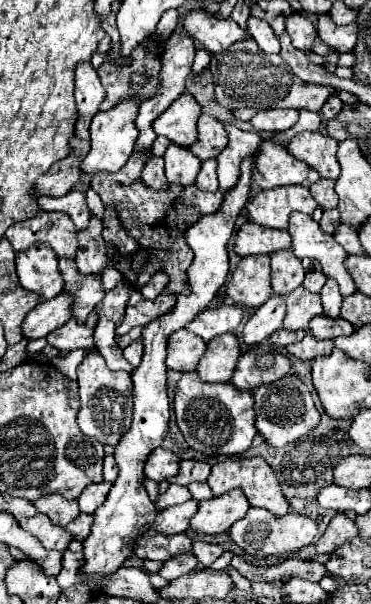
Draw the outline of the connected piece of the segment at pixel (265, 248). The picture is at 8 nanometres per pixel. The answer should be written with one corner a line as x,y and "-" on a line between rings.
243,223
237,231
235,237
235,253
241,257
247,255
267,255
279,249
287,249
291,247
291,235
287,231
279,231
279,229
267,229
263,225
257,223

